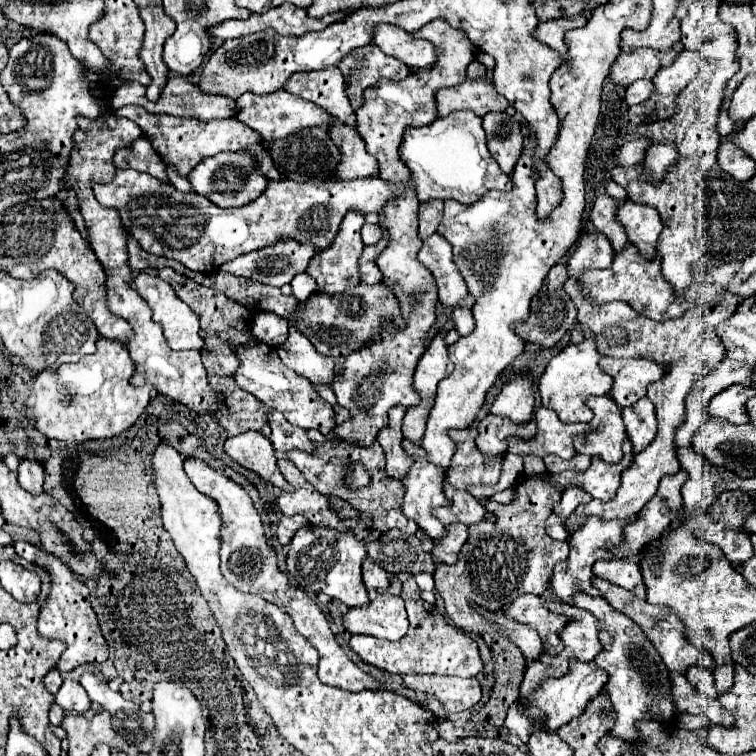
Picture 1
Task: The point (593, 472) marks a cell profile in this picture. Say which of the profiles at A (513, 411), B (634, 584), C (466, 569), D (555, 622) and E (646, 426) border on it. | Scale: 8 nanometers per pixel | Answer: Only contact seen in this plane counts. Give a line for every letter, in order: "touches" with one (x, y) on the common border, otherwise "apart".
A: apart
B: apart
C: touches (555, 486)
D: apart
E: touches (631, 445)

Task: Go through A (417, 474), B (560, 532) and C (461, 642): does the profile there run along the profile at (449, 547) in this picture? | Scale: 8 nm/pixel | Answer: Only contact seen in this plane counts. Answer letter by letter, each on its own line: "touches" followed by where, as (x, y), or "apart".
A: touches (443, 536)
B: apart
C: apart

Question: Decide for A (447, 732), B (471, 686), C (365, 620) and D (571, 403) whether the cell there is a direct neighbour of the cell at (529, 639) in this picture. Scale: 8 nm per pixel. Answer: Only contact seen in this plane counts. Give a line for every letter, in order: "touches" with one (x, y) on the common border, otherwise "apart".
A: apart
B: apart
C: apart
D: apart

